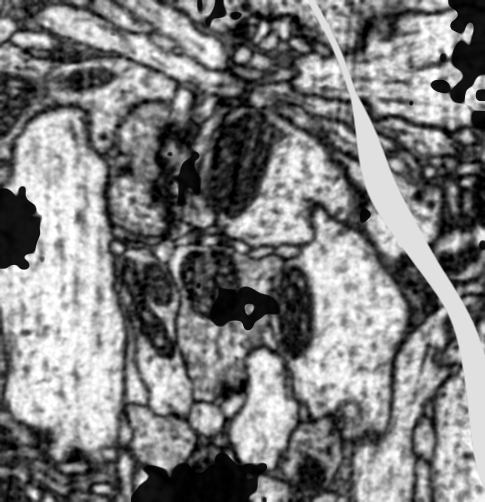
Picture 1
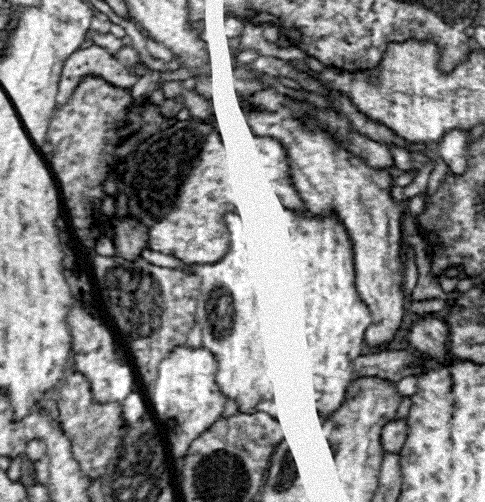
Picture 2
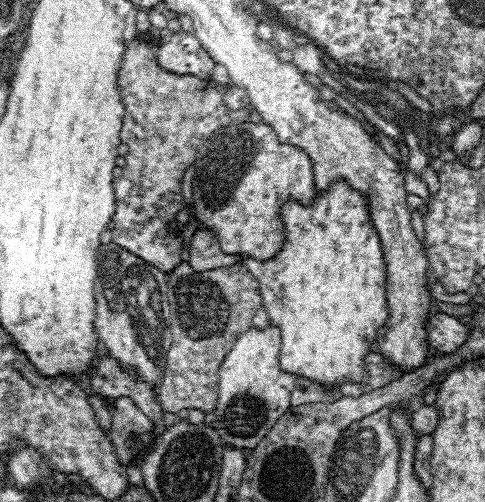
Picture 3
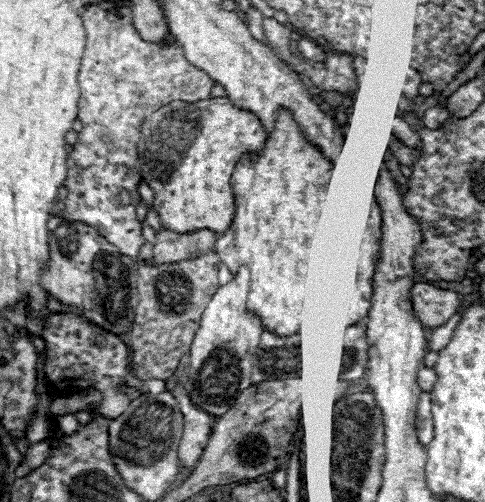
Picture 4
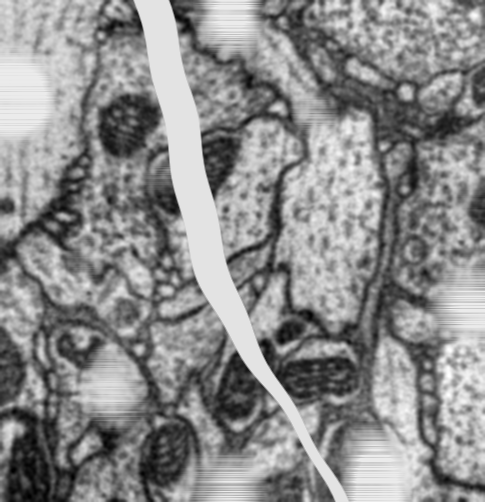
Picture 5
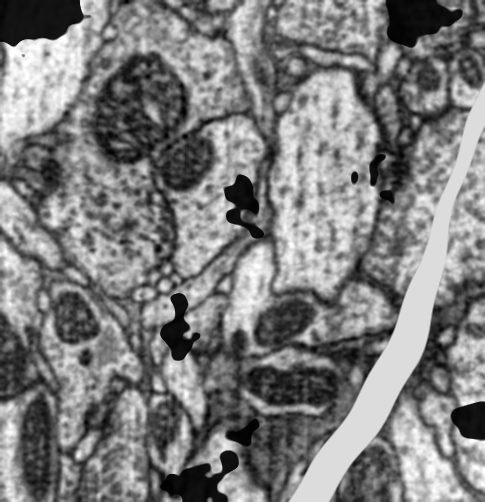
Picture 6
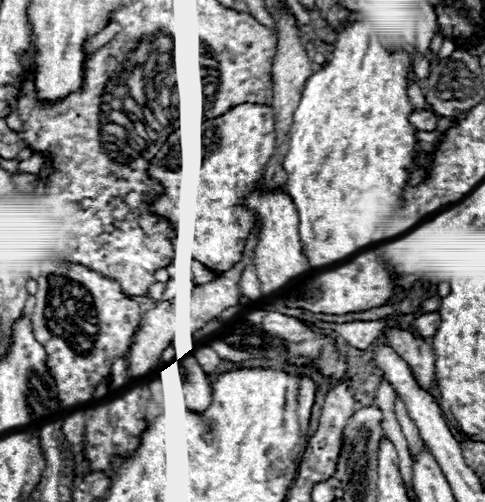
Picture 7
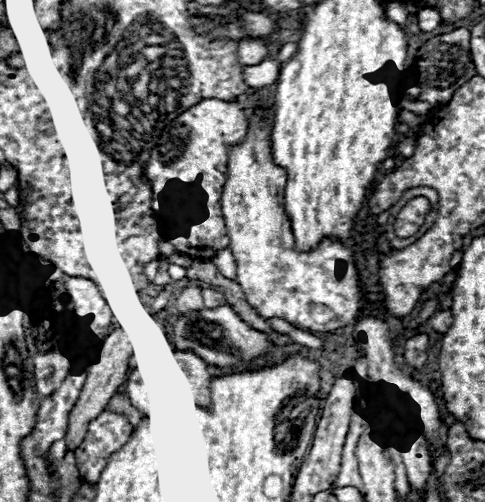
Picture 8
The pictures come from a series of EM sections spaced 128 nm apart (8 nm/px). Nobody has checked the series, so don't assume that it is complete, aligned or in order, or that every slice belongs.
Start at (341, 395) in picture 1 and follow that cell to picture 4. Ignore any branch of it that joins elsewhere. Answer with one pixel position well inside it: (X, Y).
(285, 226)

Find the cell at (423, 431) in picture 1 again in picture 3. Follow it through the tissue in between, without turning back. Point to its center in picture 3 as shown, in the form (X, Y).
(425, 421)

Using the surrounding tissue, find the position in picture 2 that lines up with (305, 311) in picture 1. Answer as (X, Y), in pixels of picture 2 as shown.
(233, 330)

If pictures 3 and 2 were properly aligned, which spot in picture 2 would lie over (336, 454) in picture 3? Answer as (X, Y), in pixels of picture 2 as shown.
(272, 463)

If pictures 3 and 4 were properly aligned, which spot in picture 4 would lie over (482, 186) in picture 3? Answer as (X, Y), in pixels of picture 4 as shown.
(471, 158)

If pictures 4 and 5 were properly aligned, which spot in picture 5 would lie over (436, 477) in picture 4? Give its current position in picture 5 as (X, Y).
(438, 482)

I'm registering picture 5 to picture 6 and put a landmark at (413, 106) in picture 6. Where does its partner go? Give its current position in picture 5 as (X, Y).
(429, 111)

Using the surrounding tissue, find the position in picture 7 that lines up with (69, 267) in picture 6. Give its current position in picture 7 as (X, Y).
(65, 257)

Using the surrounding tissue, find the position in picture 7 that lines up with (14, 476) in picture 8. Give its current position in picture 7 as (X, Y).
(21, 445)

